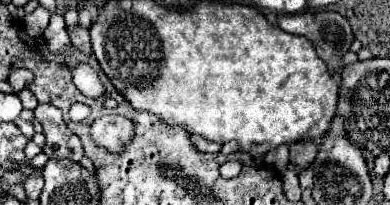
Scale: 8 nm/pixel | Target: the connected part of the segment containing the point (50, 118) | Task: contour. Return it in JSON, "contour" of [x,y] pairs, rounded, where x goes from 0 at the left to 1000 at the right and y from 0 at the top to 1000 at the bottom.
{"contour":[[[97,507],[87,556],[113,624],[118,663],[118,712],[108,722],[113,751],[123,751],[128,771],[185,771],[195,790],[215,771],[215,722],[205,673],[185,634],[174,634],[169,595],[159,585],[159,546],[144,517]]]}

